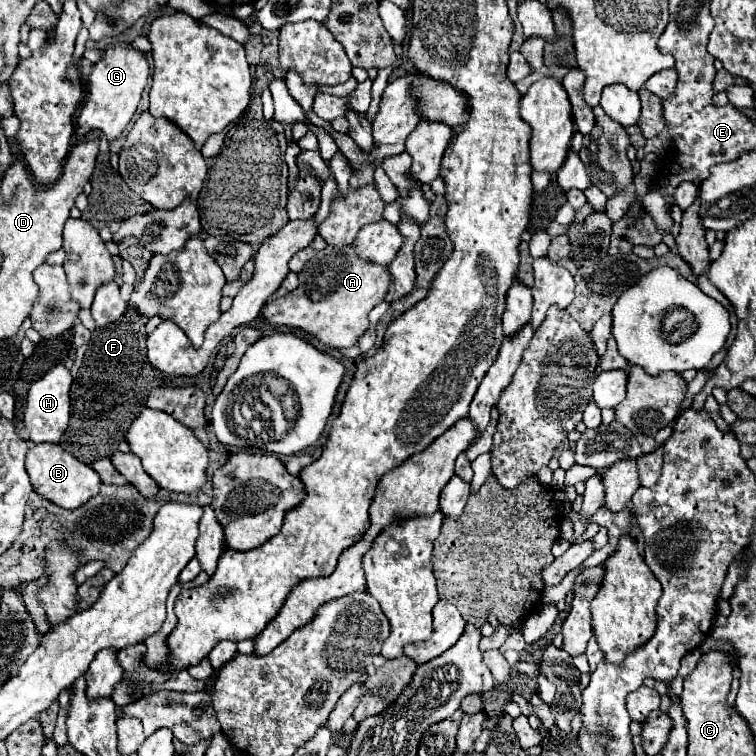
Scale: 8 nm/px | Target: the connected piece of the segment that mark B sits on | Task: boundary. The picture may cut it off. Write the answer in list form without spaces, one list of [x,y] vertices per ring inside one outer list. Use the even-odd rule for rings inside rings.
[[[55,443],[33,445],[29,449],[29,453],[27,453],[25,469],[27,469],[29,477],[31,477],[33,489],[41,497],[45,497],[45,499],[49,499],[49,501],[53,501],[53,503],[57,503],[61,507],[67,507],[67,509],[81,507],[89,499],[93,499],[99,493],[99,487],[103,485],[99,473],[93,467],[81,463],[79,459],[75,459],[71,453],[67,453],[65,449],[61,449]]]

